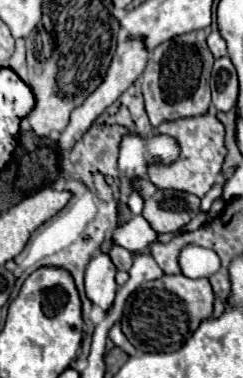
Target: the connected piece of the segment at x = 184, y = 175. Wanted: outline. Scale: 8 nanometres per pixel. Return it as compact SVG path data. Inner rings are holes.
M201 114L201 116L191 116L191 118L179 118L179 120L171 120L171 122L161 122L155 132L167 132L169 136L175 136L181 144L181 156L175 164L167 166L167 168L151 168L151 176L149 180L157 186L157 188L173 188L173 190L183 190L189 194L195 194L199 198L203 198L209 188L213 188L213 184L217 182L217 178L221 176L221 166L225 162L227 156L227 148L223 146L223 136L209 136L209 126L211 130L221 130L221 134L225 132L223 124L219 122L219 118L215 114Z

